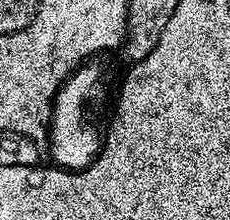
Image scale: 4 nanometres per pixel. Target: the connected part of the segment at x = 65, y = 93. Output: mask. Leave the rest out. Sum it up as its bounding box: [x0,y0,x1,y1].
[47,60,101,170]

